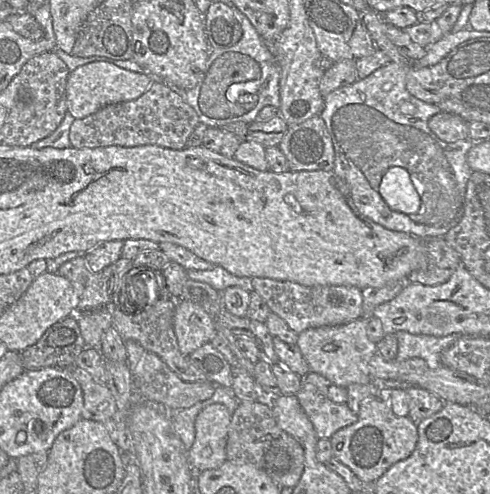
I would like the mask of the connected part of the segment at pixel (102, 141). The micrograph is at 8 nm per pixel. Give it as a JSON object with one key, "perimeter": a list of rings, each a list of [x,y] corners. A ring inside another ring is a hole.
{"perimeter":[[[153,82],[150,88],[135,100],[109,104],[85,118],[75,119],[69,130],[69,140],[71,146],[78,149],[112,145],[133,147],[146,144],[183,149],[187,147],[188,138],[199,123],[196,111],[178,93],[166,84]]]}

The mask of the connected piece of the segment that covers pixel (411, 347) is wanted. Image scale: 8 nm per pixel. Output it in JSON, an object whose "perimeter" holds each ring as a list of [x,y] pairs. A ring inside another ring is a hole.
{"perimeter":[[[405,331],[397,332],[398,352],[396,361],[406,361],[411,358],[423,359],[429,368],[438,369],[442,365],[441,355],[460,335],[452,334],[446,337],[429,335],[413,335]]]}

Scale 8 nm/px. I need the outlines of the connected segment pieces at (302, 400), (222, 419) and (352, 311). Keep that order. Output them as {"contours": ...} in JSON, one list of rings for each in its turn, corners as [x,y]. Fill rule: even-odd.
{"contours":[[[[304,383],[296,397],[310,419],[319,439],[330,439],[335,432],[357,422],[358,416],[347,403],[336,404],[314,387]]],[[[211,404],[195,420],[195,440],[188,450],[192,468],[200,471],[218,469],[227,462],[227,437],[232,414],[222,404]]],[[[252,278],[255,292],[266,302],[270,311],[283,319],[291,330],[300,334],[309,328],[341,326],[363,317],[362,290],[353,286],[307,287],[291,281]]]]}

